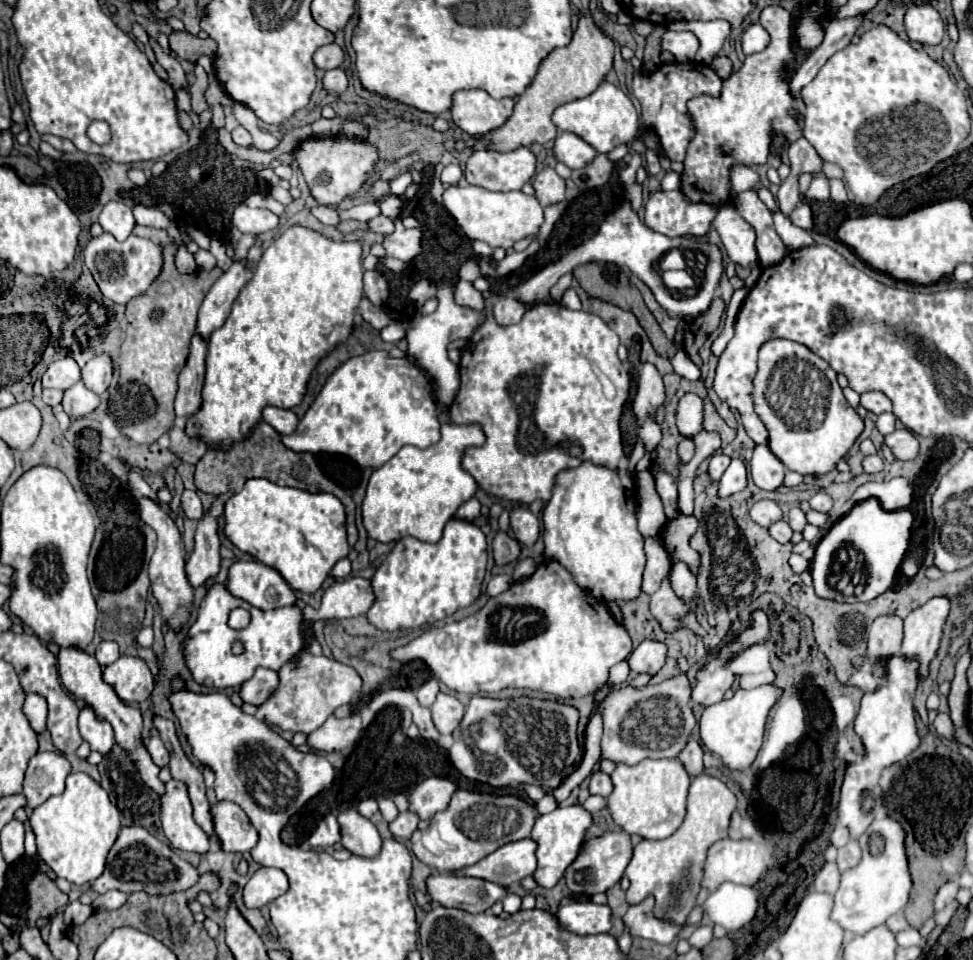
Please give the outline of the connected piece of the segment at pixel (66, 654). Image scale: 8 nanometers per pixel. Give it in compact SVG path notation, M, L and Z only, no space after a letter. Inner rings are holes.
M62 648L60 650L58 670L60 670L62 684L68 688L68 692L74 694L76 698L84 700L94 710L98 720L108 720L112 724L114 734L116 734L116 742L126 752L126 758L138 768L138 774L144 780L144 784L150 786L158 796L162 796L164 794L164 782L158 778L160 766L156 766L152 762L152 758L150 758L150 754L148 754L148 750L146 750L146 746L142 742L142 716L140 716L140 710L134 708L134 706L124 704L118 698L118 694L114 692L114 688L102 680L102 668L96 662L96 658L86 654L86 652L80 652L78 648Z

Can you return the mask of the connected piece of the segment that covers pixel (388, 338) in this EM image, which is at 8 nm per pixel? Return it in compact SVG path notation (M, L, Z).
M390 324L388 328L384 328L382 332L380 332L380 338L384 340L384 342L392 342L392 344L396 344L398 340L402 340L404 338L404 328L400 326L400 324Z

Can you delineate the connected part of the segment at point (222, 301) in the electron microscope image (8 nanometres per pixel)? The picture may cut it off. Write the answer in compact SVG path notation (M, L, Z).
M250 260L246 264L234 262L232 268L228 272L224 272L214 282L210 292L206 294L206 298L198 310L198 326L196 326L196 334L200 334L200 338L204 338L204 342L208 342L210 334L226 322L228 310L232 308L232 302L236 300L236 296L244 288L244 284L252 278L254 266L256 264Z

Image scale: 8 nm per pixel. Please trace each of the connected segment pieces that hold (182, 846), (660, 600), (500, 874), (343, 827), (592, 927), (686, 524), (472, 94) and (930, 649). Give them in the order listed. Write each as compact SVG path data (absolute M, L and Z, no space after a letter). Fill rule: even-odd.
M180 780L166 782L166 794L160 798L164 834L174 850L186 850L196 854L210 852L210 838L196 826L192 818L192 804L188 798L188 786Z
M666 576L662 580L662 586L658 588L658 592L654 592L650 596L650 612L658 620L660 628L668 634L676 632L682 624L682 618L694 610L696 610L694 600L686 602L674 594L674 590L670 586L670 576Z
M530 838L510 842L496 852L484 856L472 866L464 866L454 870L458 876L474 876L488 882L496 882L502 886L510 886L520 882L524 876L530 876L536 870L536 842Z
M356 808L340 812L338 822L342 834L340 842L346 850L364 858L374 858L380 852L382 840L376 826L368 818L364 818Z
M570 902L556 912L560 928L574 934L602 934L610 930L610 908L594 902Z
M678 508L678 516L668 520L660 532L660 540L670 556L672 566L676 562L684 562L694 576L698 574L700 568L700 554L696 554L696 550L690 548L690 538L692 534L696 534L696 530L698 530L696 516L694 514L688 516Z
M458 90L452 96L452 122L470 136L482 136L502 126L514 108L512 98L494 100L484 90Z
M932 598L904 618L902 656L918 662L918 680L928 678L930 662L936 658L950 604L950 598Z

